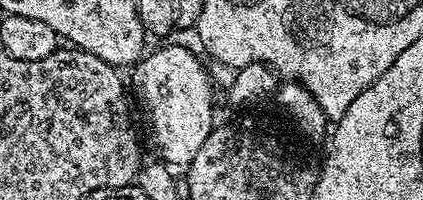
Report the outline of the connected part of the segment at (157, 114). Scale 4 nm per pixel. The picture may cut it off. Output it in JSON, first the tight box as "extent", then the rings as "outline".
{"extent":[129,44,215,167],"outline":[[[173,44],[144,55],[131,73],[129,80],[145,112],[154,155],[170,167],[188,167],[215,126],[213,90],[204,66],[189,49]]]}

